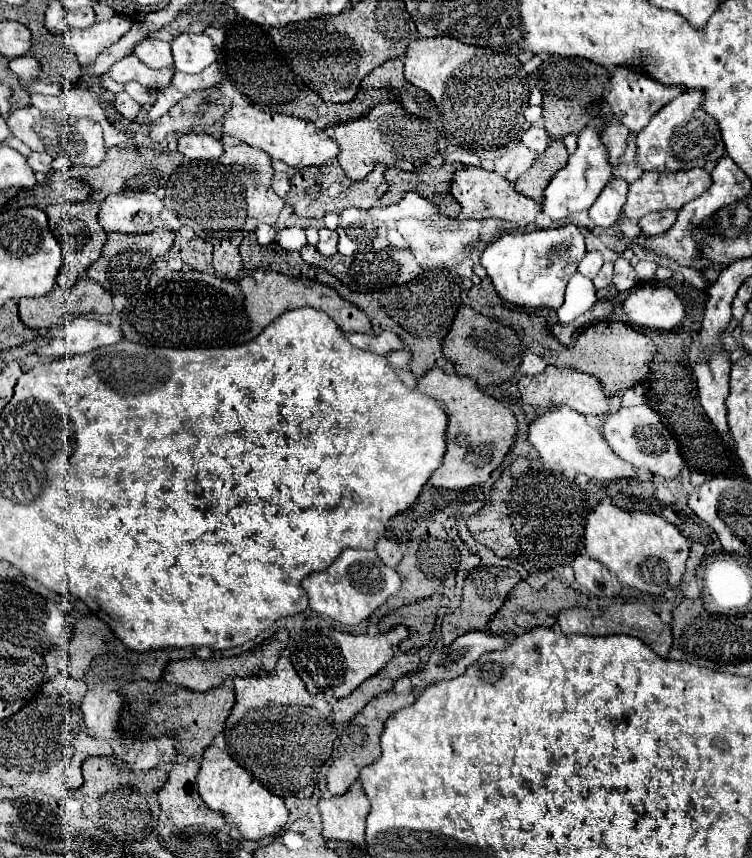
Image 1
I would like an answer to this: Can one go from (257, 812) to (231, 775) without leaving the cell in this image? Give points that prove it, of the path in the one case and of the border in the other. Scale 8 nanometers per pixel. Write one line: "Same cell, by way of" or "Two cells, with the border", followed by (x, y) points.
Same cell, by way of (239, 802)

